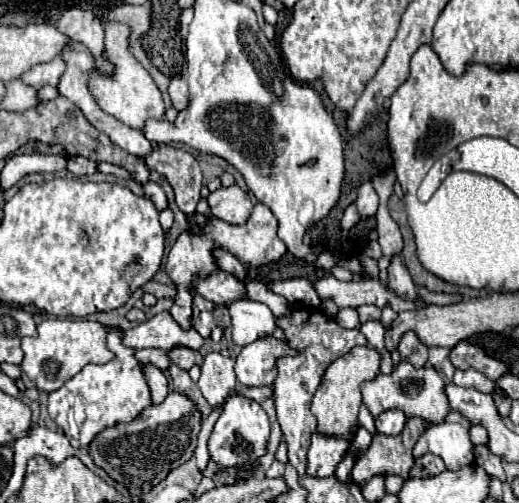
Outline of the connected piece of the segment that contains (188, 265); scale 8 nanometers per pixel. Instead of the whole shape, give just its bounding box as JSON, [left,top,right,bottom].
[166,204,286,330]

